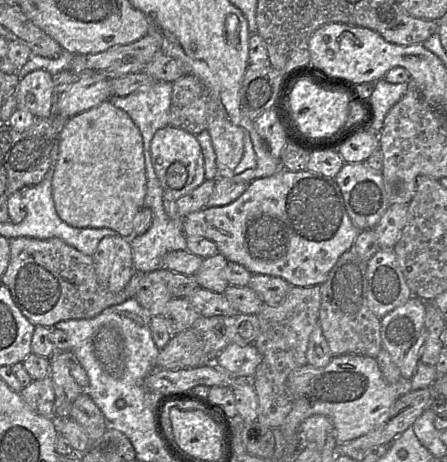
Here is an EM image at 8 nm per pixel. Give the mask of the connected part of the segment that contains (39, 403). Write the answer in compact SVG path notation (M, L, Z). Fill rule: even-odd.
M50 376L34 380L19 392L28 407L38 415L47 418L54 416L54 388Z

